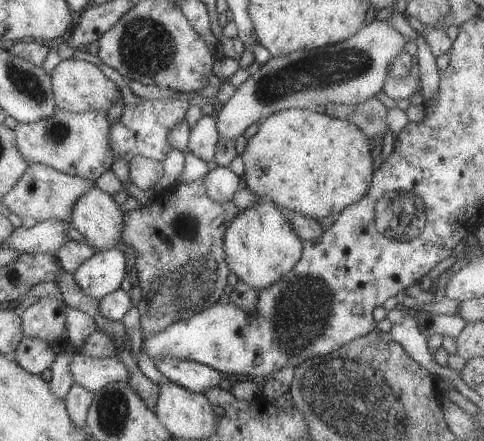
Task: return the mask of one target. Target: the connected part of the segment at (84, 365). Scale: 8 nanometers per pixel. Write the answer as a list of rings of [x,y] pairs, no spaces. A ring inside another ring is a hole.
[[[74,352],[70,373],[73,383],[93,393],[106,384],[128,379],[128,370],[117,356],[93,358]]]

